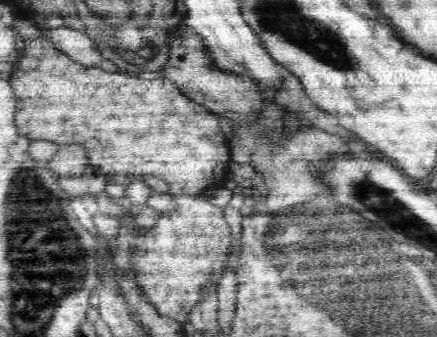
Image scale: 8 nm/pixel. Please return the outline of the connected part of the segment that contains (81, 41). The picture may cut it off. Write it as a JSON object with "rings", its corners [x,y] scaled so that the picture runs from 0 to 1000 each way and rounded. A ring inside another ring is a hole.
{"rings":[[[149,77],[117,86],[108,95],[108,110],[128,145],[188,196],[227,196],[236,178],[201,101],[185,89],[156,86]]]}

